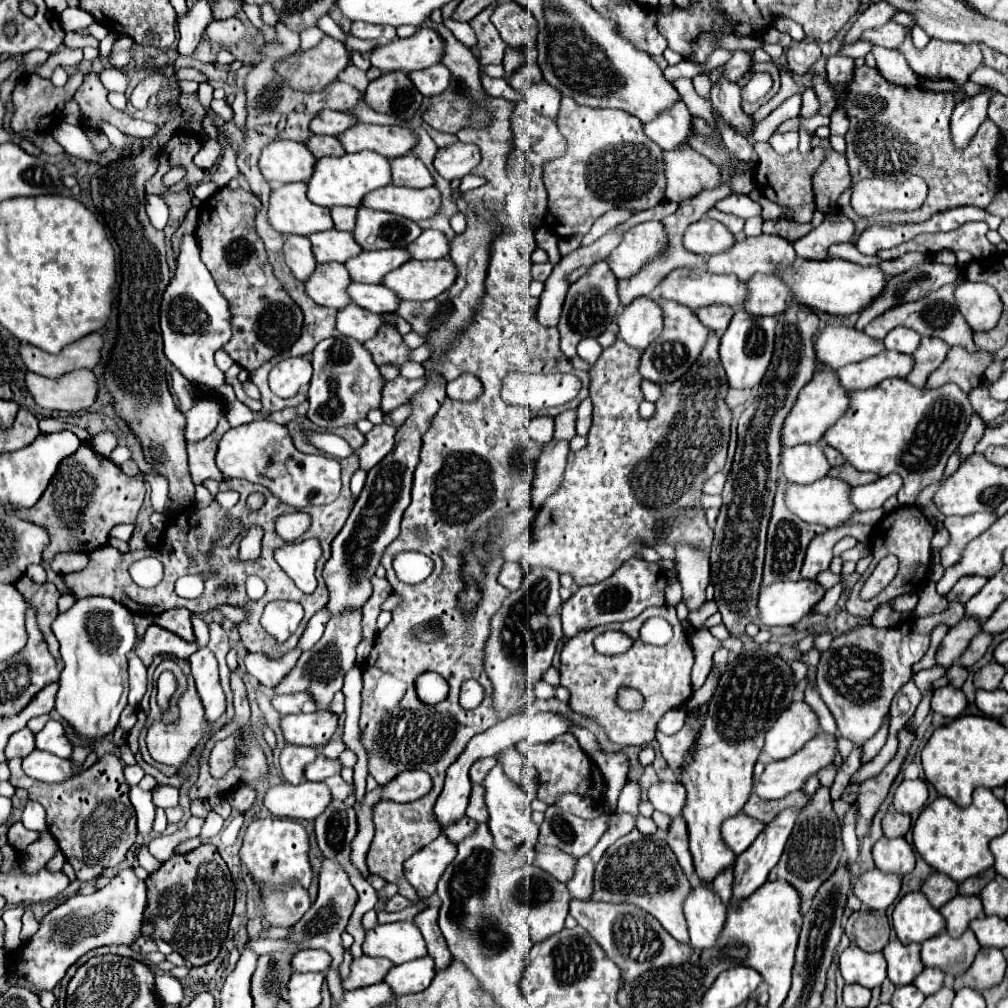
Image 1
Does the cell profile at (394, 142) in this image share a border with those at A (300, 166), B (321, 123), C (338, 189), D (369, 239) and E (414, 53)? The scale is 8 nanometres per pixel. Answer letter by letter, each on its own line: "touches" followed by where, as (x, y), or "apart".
A: apart
B: touches (346, 130)
C: touches (372, 151)
D: apart
E: apart

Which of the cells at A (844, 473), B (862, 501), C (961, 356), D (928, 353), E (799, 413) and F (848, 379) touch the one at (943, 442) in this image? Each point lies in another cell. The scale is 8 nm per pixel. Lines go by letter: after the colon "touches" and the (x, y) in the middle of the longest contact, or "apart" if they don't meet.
A: touches (861, 471)
B: touches (898, 475)
C: touches (947, 383)
D: touches (913, 385)
E: touches (839, 417)
F: touches (876, 384)

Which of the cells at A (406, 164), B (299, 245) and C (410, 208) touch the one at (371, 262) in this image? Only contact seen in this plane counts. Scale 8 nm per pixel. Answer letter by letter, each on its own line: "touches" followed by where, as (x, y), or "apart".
A: apart
B: apart
C: apart

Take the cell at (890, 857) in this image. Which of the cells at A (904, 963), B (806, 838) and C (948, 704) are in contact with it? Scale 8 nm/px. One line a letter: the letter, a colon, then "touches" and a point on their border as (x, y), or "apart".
A: apart
B: apart
C: apart

